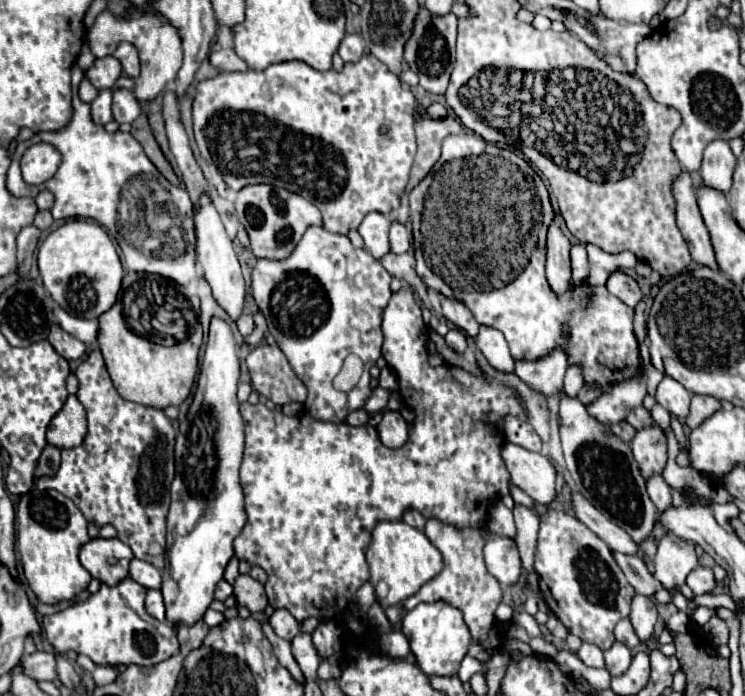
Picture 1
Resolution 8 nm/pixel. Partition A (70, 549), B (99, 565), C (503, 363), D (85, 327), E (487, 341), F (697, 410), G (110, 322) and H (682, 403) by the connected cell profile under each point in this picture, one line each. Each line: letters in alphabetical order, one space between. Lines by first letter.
A
B
C E
D
F
G
H

